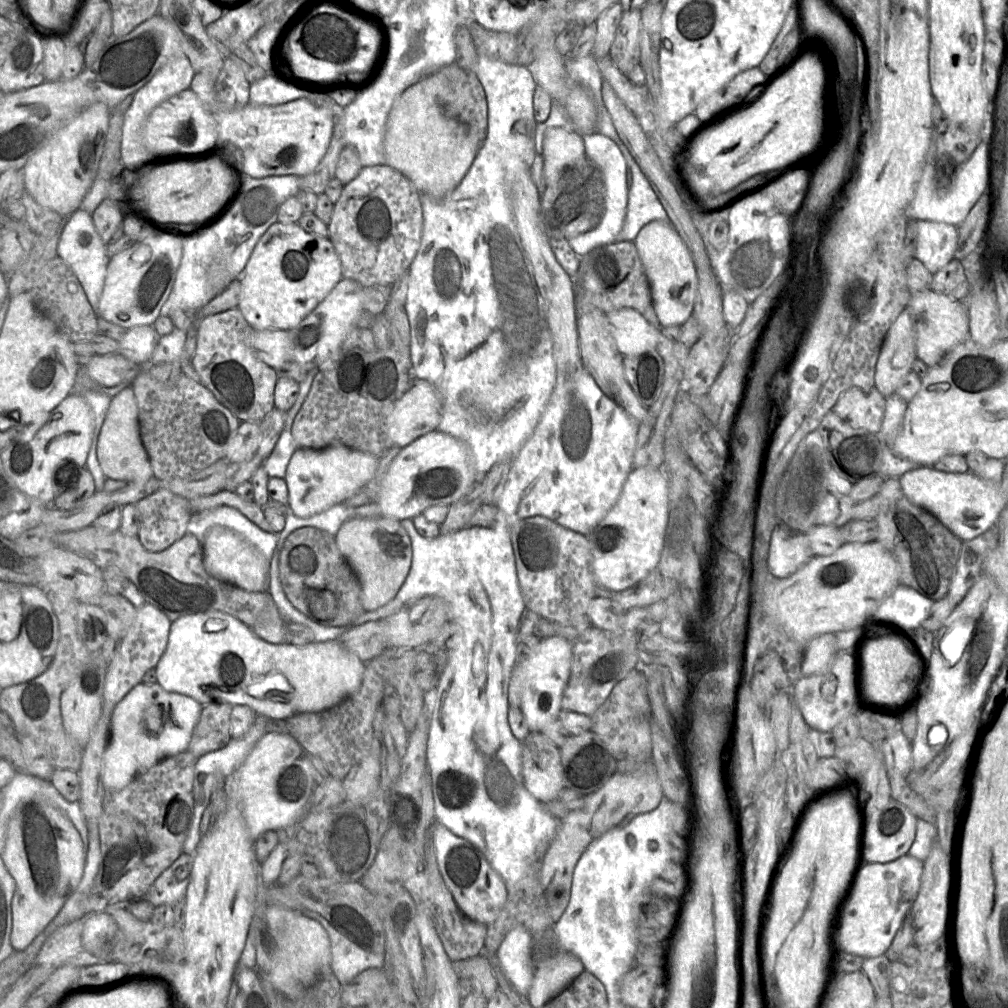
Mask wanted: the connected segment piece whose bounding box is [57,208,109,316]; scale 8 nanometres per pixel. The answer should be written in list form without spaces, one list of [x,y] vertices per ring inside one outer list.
[[[79,208],[65,218],[57,245],[57,255],[68,264],[78,278],[97,316],[109,261],[106,247],[94,227],[92,217],[86,211]]]

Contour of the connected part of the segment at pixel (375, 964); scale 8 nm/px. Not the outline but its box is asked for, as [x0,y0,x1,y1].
[301,909,384,986]

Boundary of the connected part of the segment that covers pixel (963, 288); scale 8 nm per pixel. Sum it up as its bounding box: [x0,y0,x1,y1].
[931,258,970,301]

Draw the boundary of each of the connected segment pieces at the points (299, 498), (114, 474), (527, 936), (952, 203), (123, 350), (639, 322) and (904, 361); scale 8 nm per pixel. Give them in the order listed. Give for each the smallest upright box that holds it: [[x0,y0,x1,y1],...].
[[284,445,378,517],[97,387,153,483],[496,926,534,996],[905,103,986,226],[117,325,159,364],[607,308,662,356],[875,308,916,397]]

